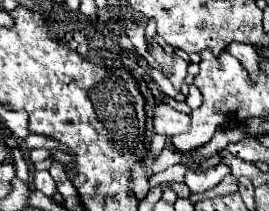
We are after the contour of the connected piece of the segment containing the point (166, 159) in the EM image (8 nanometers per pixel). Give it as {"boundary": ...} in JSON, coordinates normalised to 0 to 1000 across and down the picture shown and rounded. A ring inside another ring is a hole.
{"boundary":[[[606,701],[599,730],[591,730],[591,749],[576,758],[569,796],[576,796],[576,815],[606,815],[606,806],[621,806],[621,796],[643,787],[643,777],[673,777],[688,749],[695,749],[695,730],[680,730],[680,720]]]}

